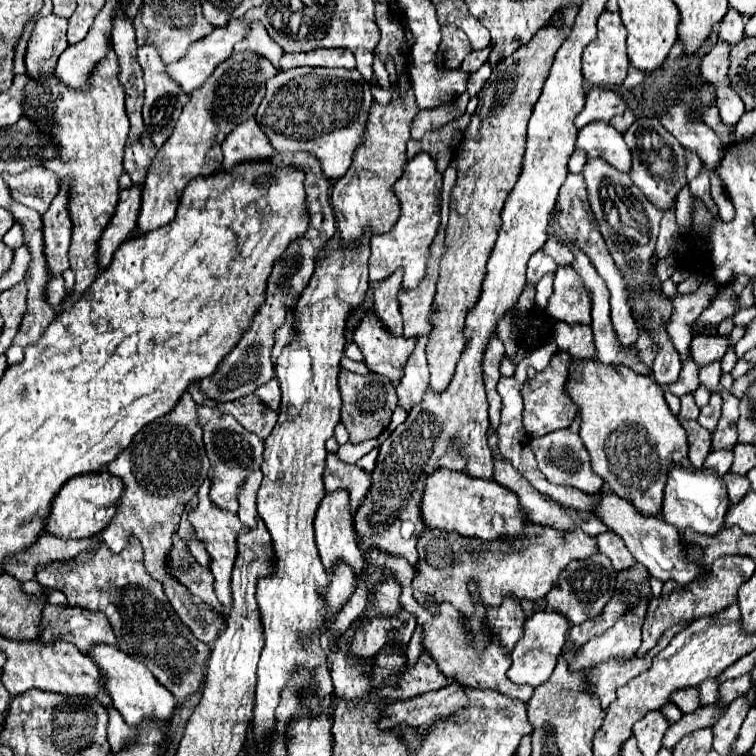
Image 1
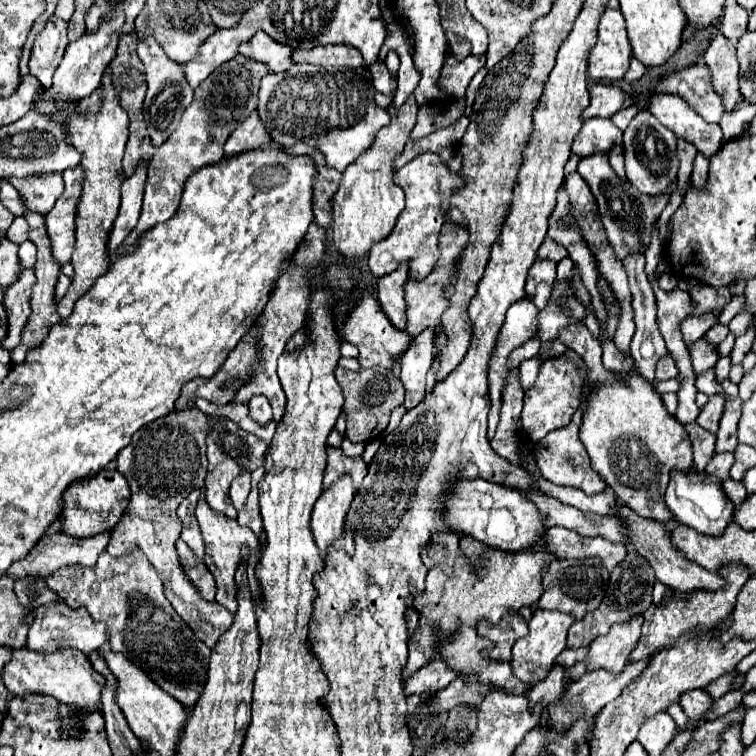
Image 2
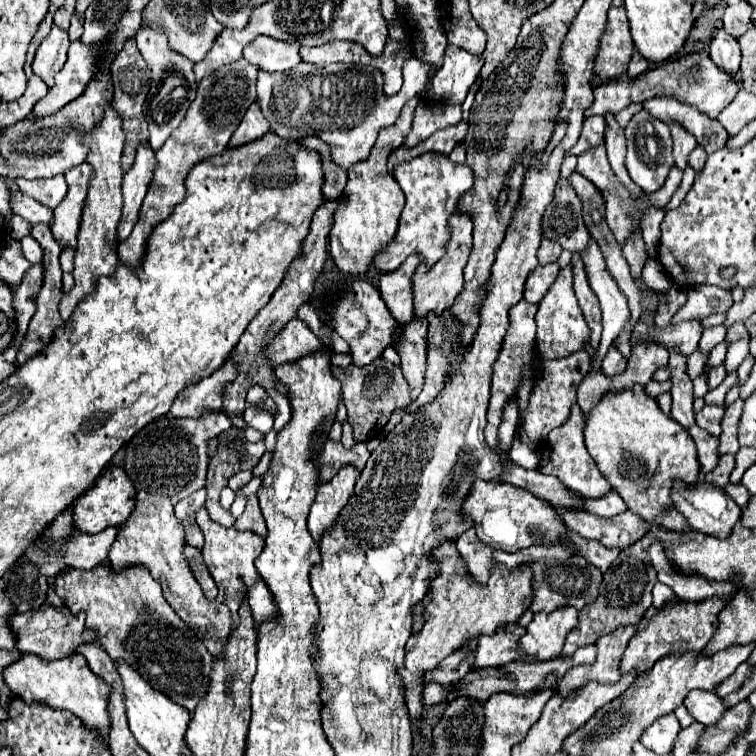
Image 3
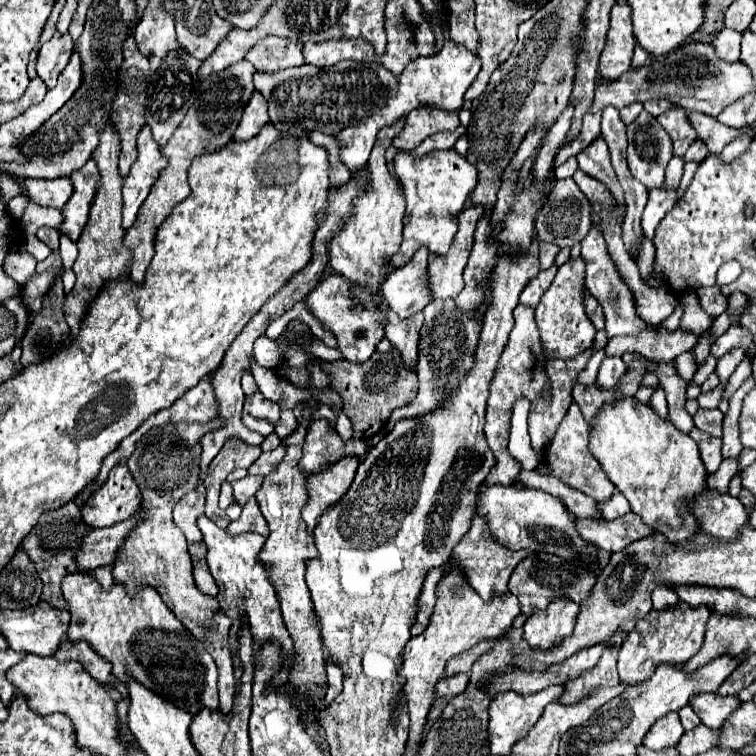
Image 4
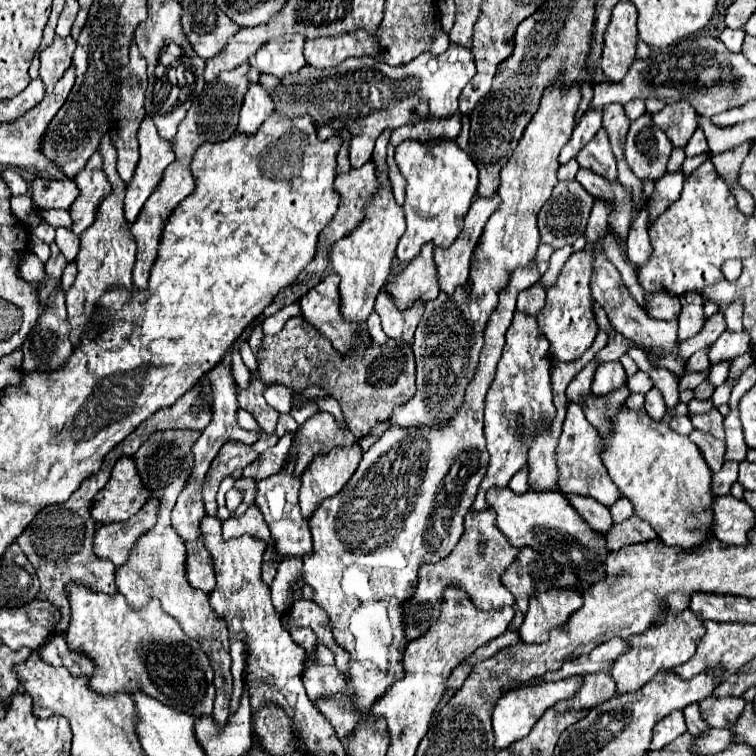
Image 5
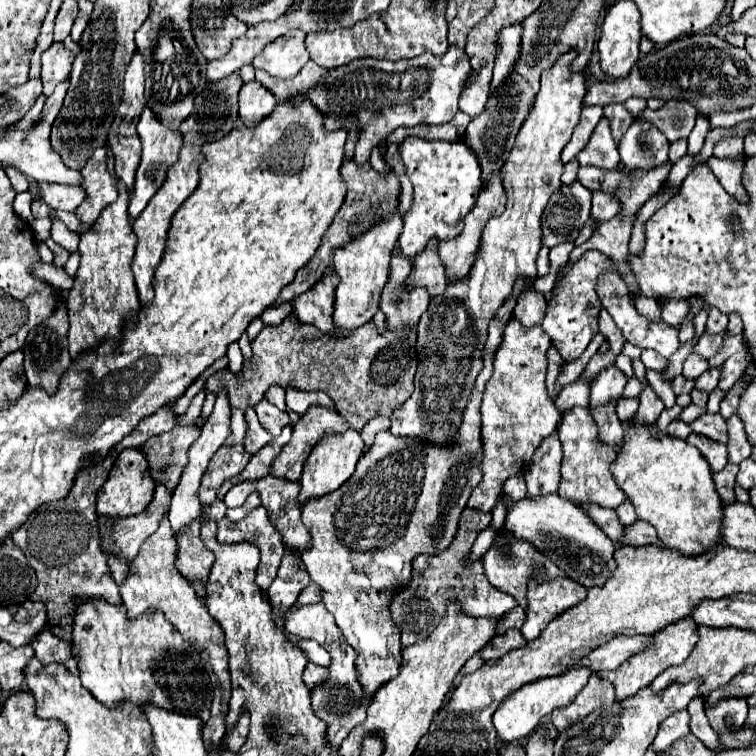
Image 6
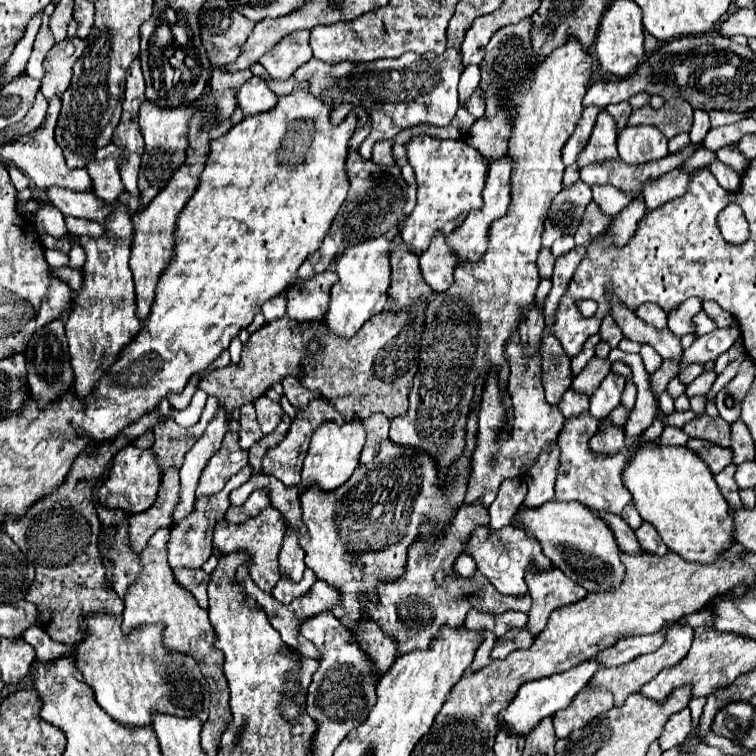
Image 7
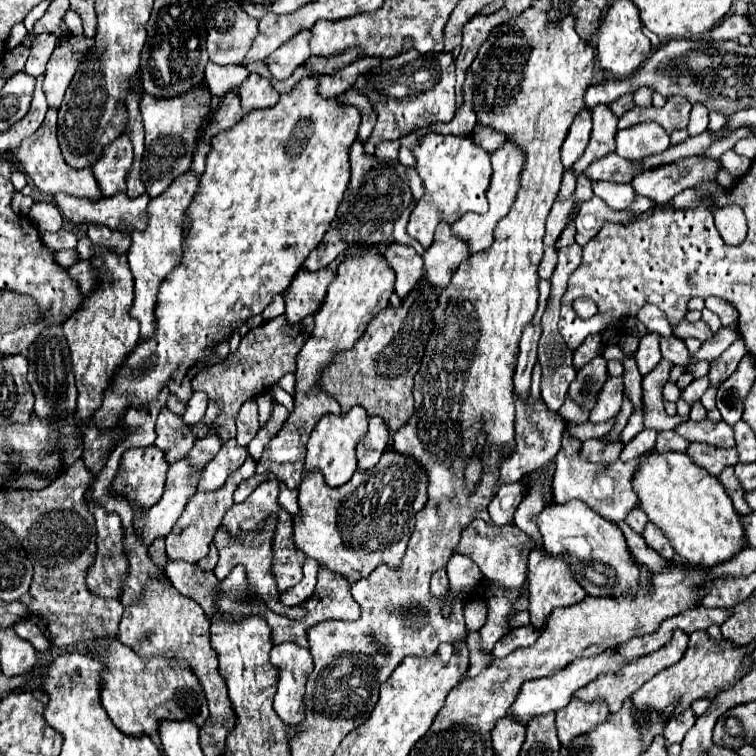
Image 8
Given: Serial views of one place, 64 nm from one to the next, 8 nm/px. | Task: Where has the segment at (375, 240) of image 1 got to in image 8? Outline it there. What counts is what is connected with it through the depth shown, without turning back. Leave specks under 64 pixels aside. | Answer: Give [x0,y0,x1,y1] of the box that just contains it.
[406,132,492,248]

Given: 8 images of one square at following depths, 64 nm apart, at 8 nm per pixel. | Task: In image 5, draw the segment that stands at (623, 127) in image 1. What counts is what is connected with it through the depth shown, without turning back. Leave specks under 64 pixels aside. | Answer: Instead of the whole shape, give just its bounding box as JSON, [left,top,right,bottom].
[624,100,646,120]

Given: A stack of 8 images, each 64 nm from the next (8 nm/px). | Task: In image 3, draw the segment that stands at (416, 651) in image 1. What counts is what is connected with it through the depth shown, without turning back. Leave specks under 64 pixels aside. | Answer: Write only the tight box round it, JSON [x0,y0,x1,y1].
[402,540,532,720]

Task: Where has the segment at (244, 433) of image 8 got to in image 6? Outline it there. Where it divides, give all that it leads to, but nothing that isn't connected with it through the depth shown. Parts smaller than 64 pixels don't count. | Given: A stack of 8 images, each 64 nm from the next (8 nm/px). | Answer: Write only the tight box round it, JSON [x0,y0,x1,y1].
[244,410,274,454]

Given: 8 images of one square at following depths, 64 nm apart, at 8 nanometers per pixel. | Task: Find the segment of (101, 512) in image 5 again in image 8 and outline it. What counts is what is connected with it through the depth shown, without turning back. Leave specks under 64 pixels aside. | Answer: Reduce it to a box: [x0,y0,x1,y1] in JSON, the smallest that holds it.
[110,446,168,510]

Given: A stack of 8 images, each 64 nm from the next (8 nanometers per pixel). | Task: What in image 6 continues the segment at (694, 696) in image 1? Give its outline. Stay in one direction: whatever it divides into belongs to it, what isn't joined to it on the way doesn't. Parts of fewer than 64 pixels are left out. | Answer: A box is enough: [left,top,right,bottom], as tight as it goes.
[706,698,748,732]

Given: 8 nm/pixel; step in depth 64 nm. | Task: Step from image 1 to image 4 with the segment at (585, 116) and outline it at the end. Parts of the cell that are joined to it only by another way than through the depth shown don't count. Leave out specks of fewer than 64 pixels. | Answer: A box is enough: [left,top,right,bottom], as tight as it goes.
[590,42,754,116]

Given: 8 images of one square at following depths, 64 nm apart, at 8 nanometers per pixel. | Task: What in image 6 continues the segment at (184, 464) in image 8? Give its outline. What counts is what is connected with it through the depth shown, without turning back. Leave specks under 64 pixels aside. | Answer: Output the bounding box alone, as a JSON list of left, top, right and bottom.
[108,484,172,560]

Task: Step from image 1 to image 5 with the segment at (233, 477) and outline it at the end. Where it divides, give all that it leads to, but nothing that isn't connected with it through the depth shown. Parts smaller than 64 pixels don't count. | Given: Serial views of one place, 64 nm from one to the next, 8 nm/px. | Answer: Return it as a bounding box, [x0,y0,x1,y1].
[202,440,258,518]

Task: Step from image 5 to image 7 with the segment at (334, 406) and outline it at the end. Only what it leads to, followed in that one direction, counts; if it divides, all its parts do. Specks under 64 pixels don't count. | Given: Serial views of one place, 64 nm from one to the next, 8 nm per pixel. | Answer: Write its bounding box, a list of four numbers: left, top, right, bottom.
[282,378,326,410]

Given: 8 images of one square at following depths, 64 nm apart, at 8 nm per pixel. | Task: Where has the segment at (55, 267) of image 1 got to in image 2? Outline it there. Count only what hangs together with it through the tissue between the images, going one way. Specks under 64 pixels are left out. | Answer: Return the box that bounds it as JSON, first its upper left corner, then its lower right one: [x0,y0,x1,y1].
[44,168,82,266]

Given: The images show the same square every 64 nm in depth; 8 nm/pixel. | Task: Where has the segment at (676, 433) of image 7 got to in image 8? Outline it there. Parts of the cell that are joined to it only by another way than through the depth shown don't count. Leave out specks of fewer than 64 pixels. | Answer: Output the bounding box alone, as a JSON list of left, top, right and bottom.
[654,430,688,452]

